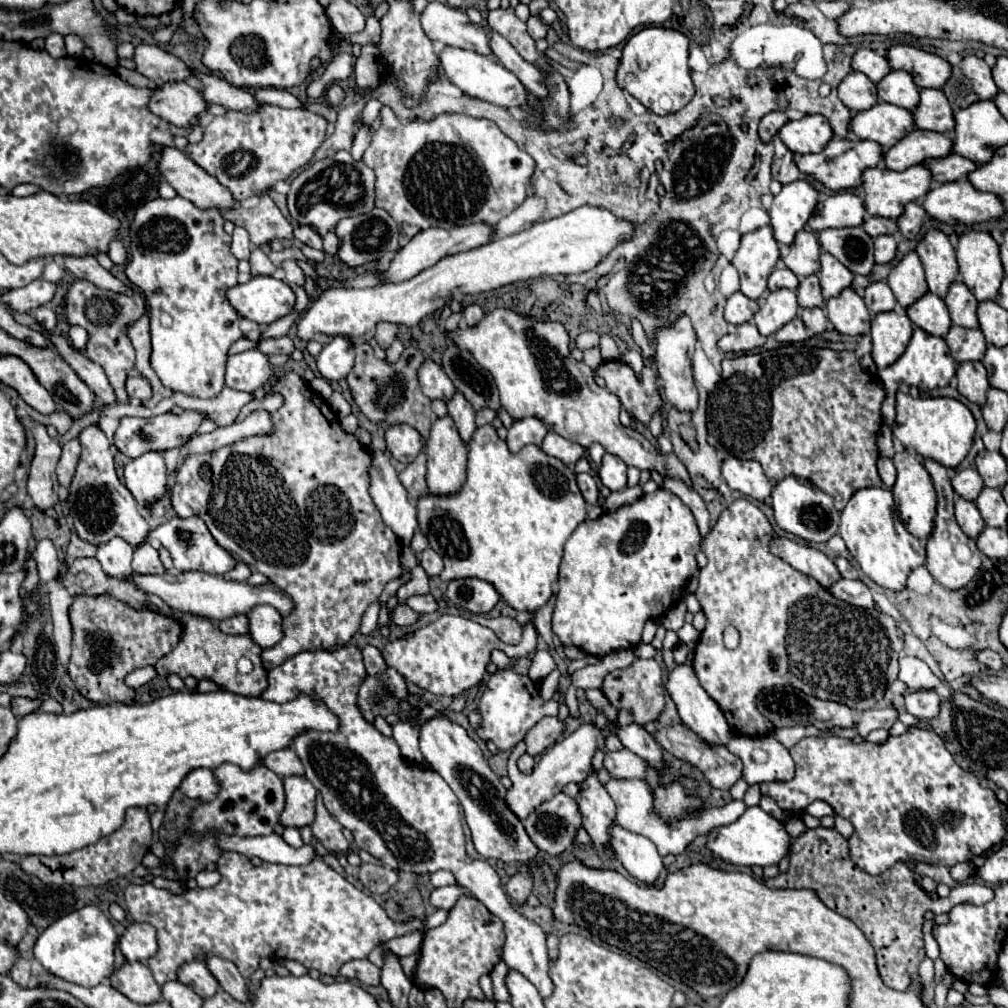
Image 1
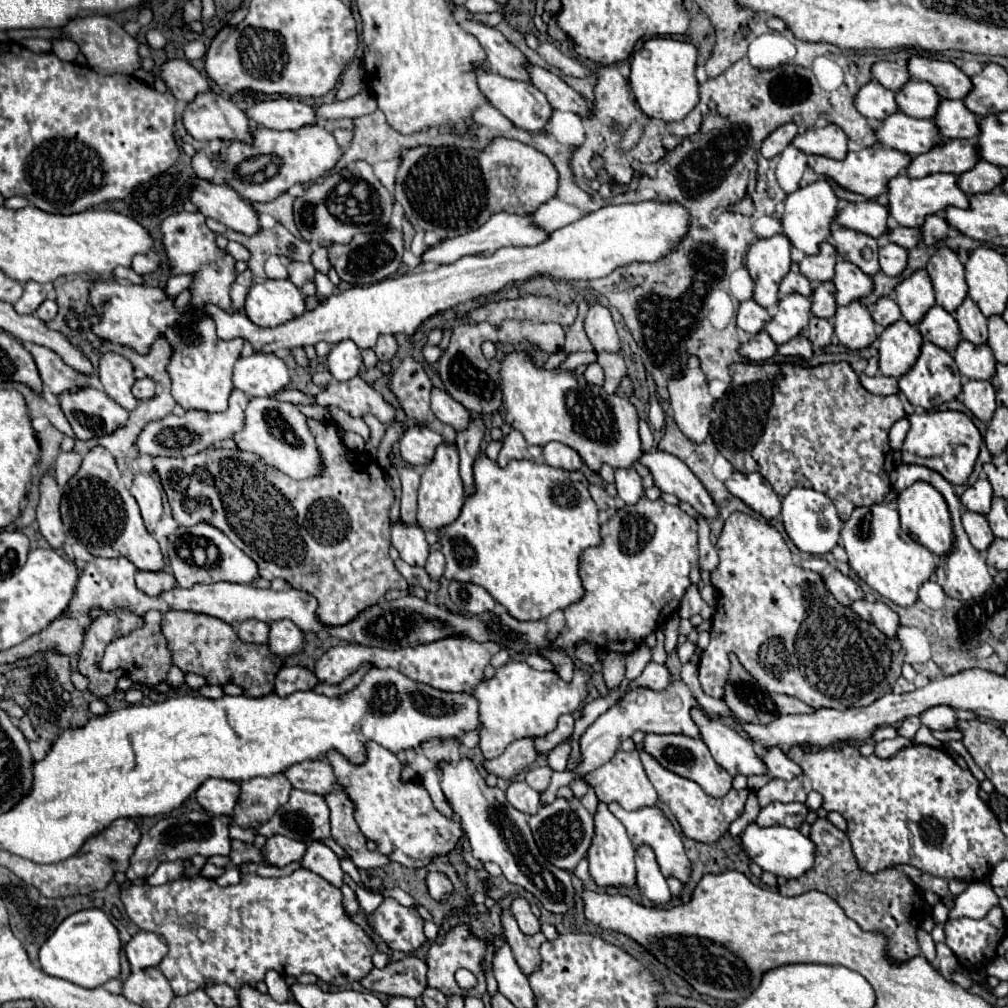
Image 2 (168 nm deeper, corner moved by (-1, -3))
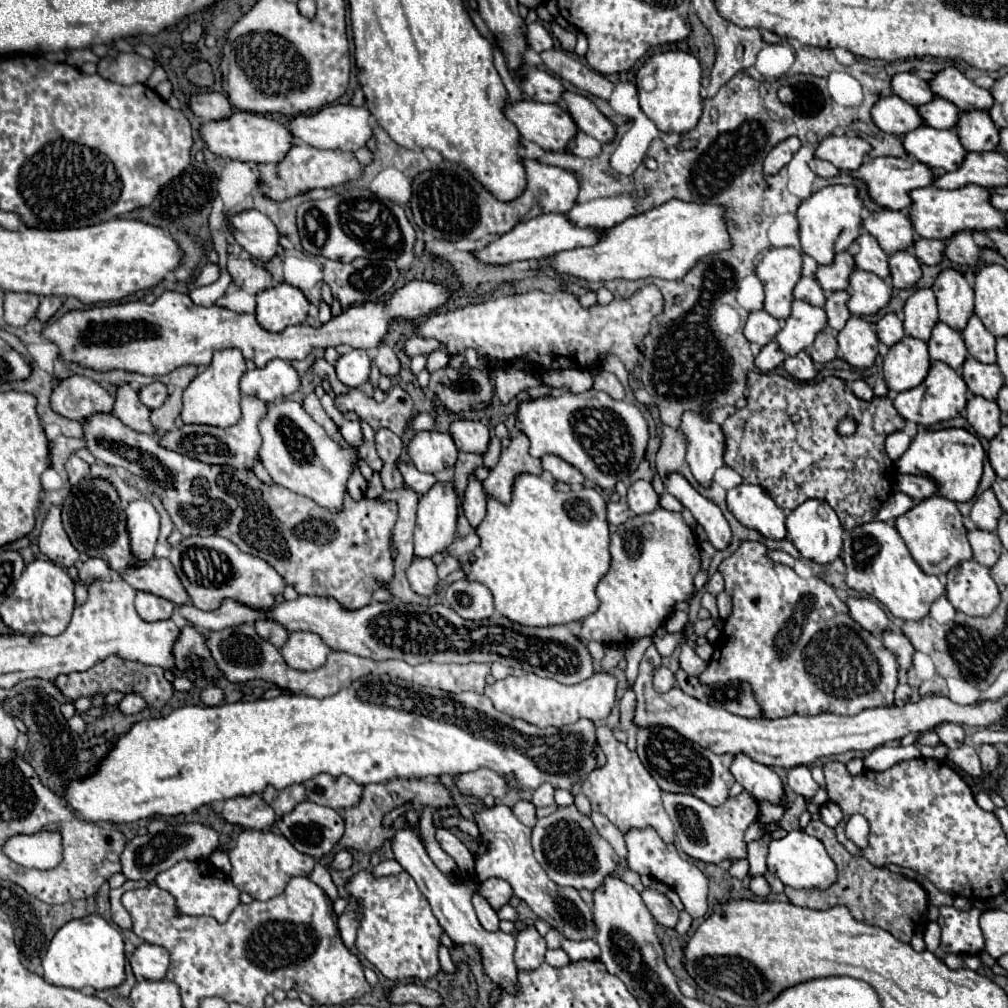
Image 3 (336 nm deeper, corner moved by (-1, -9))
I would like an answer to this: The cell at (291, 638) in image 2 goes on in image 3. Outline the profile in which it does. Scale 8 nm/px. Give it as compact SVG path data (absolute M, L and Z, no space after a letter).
M304 631L290 633L290 639L280 651L290 667L302 671L314 671L322 667L326 663L326 657L332 653L332 649L316 633Z

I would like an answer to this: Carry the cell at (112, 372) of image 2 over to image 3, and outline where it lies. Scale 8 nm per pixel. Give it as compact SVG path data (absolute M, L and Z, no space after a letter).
M128 385L118 387L114 415L134 431L156 435L154 425L150 425L150 409L140 403L138 393L132 391Z

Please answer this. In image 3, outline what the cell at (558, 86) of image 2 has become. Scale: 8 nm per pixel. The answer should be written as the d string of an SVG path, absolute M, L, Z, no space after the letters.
M566 91L562 97L564 97L564 109L572 115L582 133L598 139L600 143L614 141L616 127L594 107L594 103L570 91Z

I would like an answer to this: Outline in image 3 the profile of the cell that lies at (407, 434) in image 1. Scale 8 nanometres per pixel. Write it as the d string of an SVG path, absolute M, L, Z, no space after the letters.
M418 431L408 445L412 463L422 473L438 473L446 467L454 467L458 459L458 447L448 433Z

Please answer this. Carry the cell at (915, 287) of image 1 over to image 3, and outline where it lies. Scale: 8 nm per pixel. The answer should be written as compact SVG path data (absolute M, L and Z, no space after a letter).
M918 289L904 305L904 331L910 337L928 341L932 327L938 323L936 297L932 289Z

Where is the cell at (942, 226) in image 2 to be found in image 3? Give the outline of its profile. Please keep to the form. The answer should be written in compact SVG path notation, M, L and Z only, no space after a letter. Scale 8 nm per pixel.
M962 231L962 233L956 233L956 235L948 241L946 257L948 257L952 263L972 267L972 265L978 261L980 251L982 251L982 249L974 243L972 235L966 233L966 231Z

